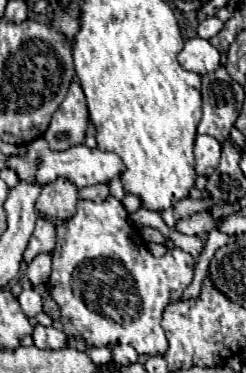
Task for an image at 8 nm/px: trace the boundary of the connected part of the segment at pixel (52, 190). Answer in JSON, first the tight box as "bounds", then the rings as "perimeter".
{"bounds":[36,177,78,219],"perimeter":[[[58,177],[54,183],[42,187],[42,193],[36,201],[36,209],[58,219],[70,219],[76,213],[76,201],[78,201],[76,185],[72,185],[64,177]]]}

